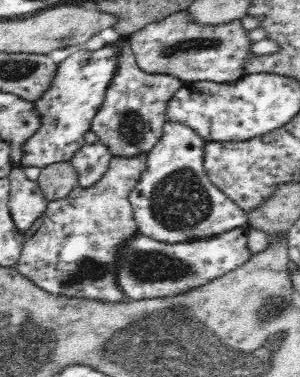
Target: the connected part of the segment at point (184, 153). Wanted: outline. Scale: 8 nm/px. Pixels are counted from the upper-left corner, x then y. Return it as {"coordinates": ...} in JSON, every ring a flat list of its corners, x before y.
{"coordinates":[[166,121,162,138,147,153,144,173,129,194,140,233,161,243,174,244,246,226,246,211,208,178,203,165,206,143,187,124]]}

